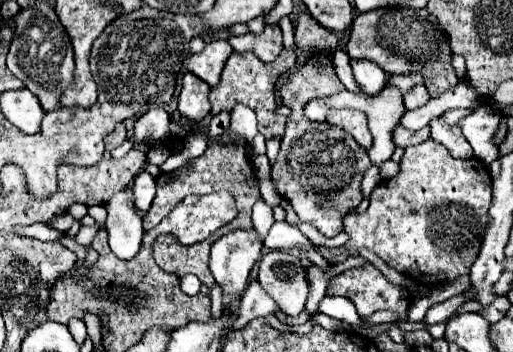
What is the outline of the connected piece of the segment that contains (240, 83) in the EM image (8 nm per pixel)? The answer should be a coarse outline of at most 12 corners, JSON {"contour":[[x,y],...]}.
{"contour":[[295,50],[273,62],[233,52],[211,114],[235,104],[255,110],[265,138],[281,134],[275,82],[295,64]]}

